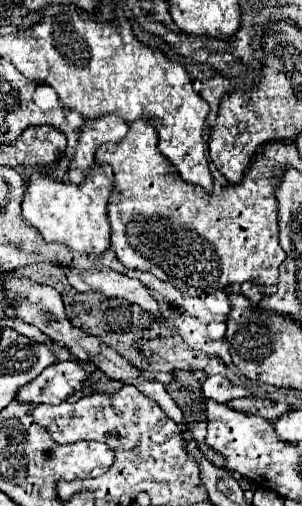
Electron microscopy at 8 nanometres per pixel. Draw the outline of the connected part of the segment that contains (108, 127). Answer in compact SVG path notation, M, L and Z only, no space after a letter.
M105 114L93 120L85 120L79 136L79 146L75 150L73 164L69 170L69 180L73 184L83 182L83 178L87 176L87 170L93 164L95 150L105 142L119 142L127 134L127 130L129 130L129 124L115 114Z

